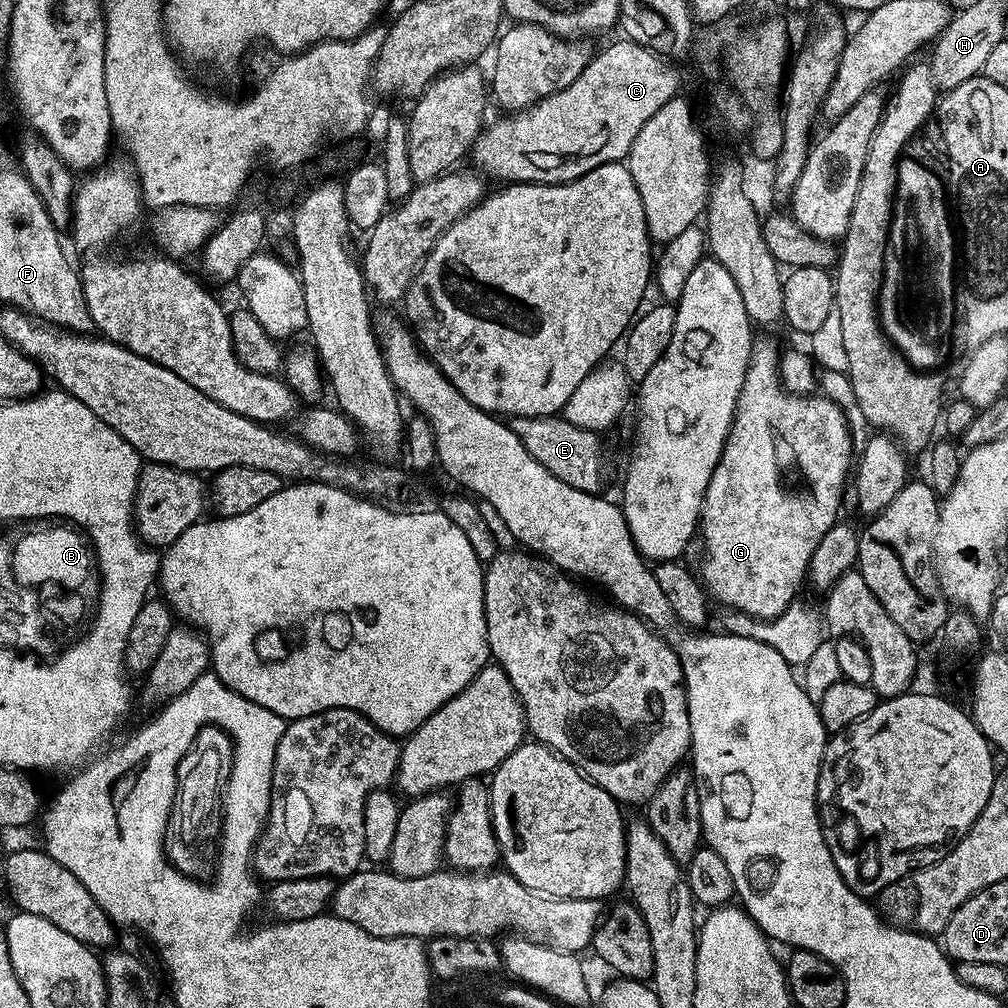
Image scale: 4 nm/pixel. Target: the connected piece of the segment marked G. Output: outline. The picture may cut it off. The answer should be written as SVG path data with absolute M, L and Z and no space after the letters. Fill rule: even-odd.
M757 343L753 347L752 361L748 364L746 378L742 382L742 390L738 394L736 416L732 420L732 428L728 432L721 460L714 466L713 477L710 478L709 486L705 491L704 504L700 512L698 525L699 535L704 535L704 565L701 566L700 570L698 569L698 572L702 577L702 584L707 595L713 601L716 599L718 603L725 604L725 609L733 612L745 612L746 615L752 616L755 620L775 619L776 616L783 614L792 602L801 595L799 594L800 583L802 585L805 583L810 558L814 554L814 550L818 550L818 542L822 542L822 538L826 538L826 532L830 530L830 526L838 523L839 516L836 515L841 515L844 489L849 483L850 469L854 464L852 432L843 409L823 394L796 395L788 392L780 381L780 359L781 353L776 352L776 348L772 344ZM776 478L812 478L814 480L814 492L806 492L806 494L798 494L798 496L792 494L790 496L780 488L780 482Z

